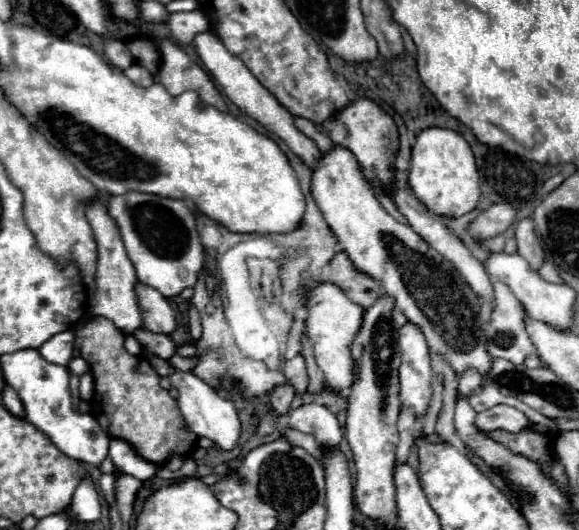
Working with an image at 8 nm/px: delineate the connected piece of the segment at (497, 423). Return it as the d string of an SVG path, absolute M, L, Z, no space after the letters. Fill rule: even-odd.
M498 404L488 412L482 412L478 422L474 422L480 430L484 432L492 432L492 430L508 430L508 432L518 432L518 430L526 430L530 426L528 418L506 404Z

